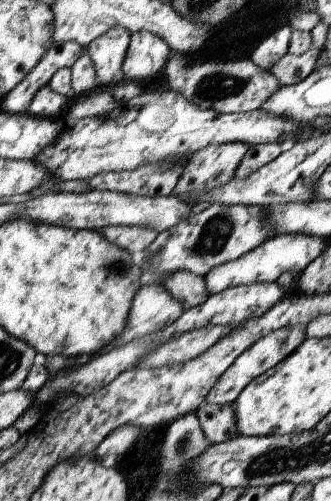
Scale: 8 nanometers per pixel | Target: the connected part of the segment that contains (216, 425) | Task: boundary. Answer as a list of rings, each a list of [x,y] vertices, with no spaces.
[[[204,402],[198,407],[196,414],[208,443],[219,444],[242,436],[236,429],[236,411],[233,405],[212,405]]]

